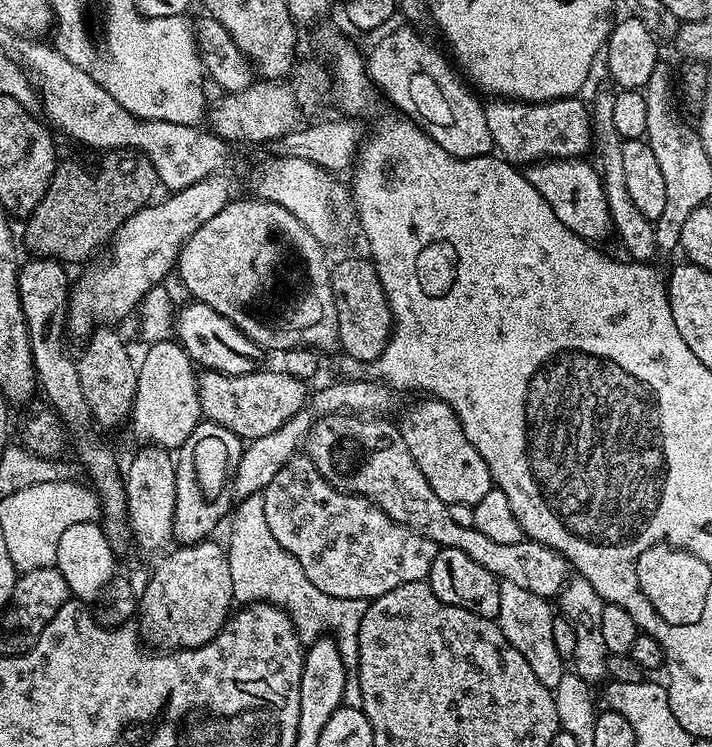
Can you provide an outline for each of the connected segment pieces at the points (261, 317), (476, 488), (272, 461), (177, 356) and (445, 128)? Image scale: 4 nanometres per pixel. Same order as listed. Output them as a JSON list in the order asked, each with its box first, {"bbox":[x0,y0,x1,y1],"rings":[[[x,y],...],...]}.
[{"bbox":[178,198,338,350],"rings":[[[253,198],[254,200],[233,199],[232,203],[226,205],[222,210],[218,210],[218,214],[214,214],[214,218],[210,218],[210,222],[206,222],[206,226],[198,229],[190,239],[185,240],[182,250],[180,251],[180,259],[178,261],[178,275],[189,297],[193,301],[205,304],[214,309],[218,314],[222,314],[222,318],[230,318],[230,322],[234,322],[234,326],[238,326],[238,330],[242,330],[242,334],[249,336],[255,344],[260,345],[264,350],[286,350],[287,348],[314,348],[317,350],[325,350],[324,348],[336,348],[338,332],[338,310],[335,308],[334,294],[331,292],[331,267],[330,261],[324,257],[326,248],[320,244],[313,234],[306,230],[306,226],[302,226],[298,218],[294,214],[290,214],[289,210],[283,209],[282,206],[276,205],[272,201],[263,200],[261,198]]]},{"bbox":[398,398,494,506],"rings":[[[435,398],[417,400],[420,401],[413,408],[405,410],[404,417],[398,420],[398,427],[406,442],[406,450],[410,450],[410,458],[414,458],[414,462],[418,462],[418,470],[422,470],[426,482],[430,482],[430,490],[434,490],[434,494],[438,494],[438,498],[442,498],[442,502],[449,505],[475,506],[478,502],[482,502],[482,498],[486,498],[486,494],[490,494],[490,490],[494,487],[486,458],[482,458],[482,454],[478,454],[478,450],[474,446],[470,446],[470,438],[466,438],[454,410],[448,403]]]},{"bbox":[232,378,393,501],"rings":[[[343,378],[335,381],[337,384],[328,384],[311,393],[310,399],[305,403],[294,418],[290,418],[274,434],[266,434],[263,438],[249,440],[245,443],[244,454],[240,459],[240,468],[236,472],[236,479],[232,482],[232,491],[237,501],[245,500],[248,496],[263,493],[274,474],[290,462],[292,456],[297,455],[305,447],[308,435],[313,424],[324,416],[335,412],[351,412],[353,414],[384,414],[392,404],[393,389],[388,385],[379,383],[371,378],[362,380],[345,380]]]},{"bbox":[132,339,202,450],"rings":[[[175,339],[147,345],[148,353],[138,364],[136,397],[132,403],[132,436],[144,446],[178,450],[202,422],[197,369],[186,350]]]},{"bbox":[367,27,493,160],"rings":[[[404,27],[408,28],[385,31],[385,36],[373,46],[372,53],[367,53],[368,77],[379,95],[383,99],[385,96],[399,115],[413,120],[431,140],[438,142],[446,154],[459,160],[489,155],[493,147],[490,126],[486,126],[484,104],[468,93],[443,51],[440,53],[438,49],[431,48],[412,29],[415,27]]]}]

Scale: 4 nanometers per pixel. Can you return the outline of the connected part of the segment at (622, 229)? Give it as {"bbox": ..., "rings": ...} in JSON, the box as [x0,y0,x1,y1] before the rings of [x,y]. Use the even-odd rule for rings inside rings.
{"bbox":[590,91,658,261],"rings":[[[611,91],[600,92],[593,100],[590,100],[590,121],[594,137],[594,148],[595,151],[600,151],[598,168],[602,173],[604,193],[606,194],[608,209],[612,215],[615,235],[620,235],[620,240],[624,243],[625,250],[629,252],[627,255],[633,261],[651,261],[653,259],[651,256],[658,252],[656,229],[653,221],[647,220],[638,211],[638,206],[634,206],[630,193],[626,191],[626,177],[624,177],[622,167],[622,146],[624,141],[621,140],[618,130],[614,130],[614,95]]]}

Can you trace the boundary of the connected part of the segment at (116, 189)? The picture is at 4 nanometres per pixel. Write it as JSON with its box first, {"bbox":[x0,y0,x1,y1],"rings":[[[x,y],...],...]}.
{"bbox":[22,148,161,262],"rings":[[[113,148],[111,150],[105,151],[104,156],[100,160],[100,169],[97,170],[96,176],[88,168],[83,168],[76,160],[64,160],[61,159],[56,165],[56,172],[52,176],[52,181],[49,182],[48,193],[40,202],[38,202],[37,208],[32,212],[30,216],[27,217],[26,223],[28,225],[24,228],[24,240],[22,236],[22,244],[29,248],[29,253],[35,254],[40,258],[51,258],[61,262],[69,262],[68,260],[84,260],[83,262],[88,262],[97,255],[96,251],[100,247],[107,245],[109,243],[110,237],[116,233],[118,229],[122,226],[122,222],[126,222],[126,218],[130,218],[139,208],[144,208],[147,204],[153,203],[154,197],[157,195],[156,188],[161,187],[160,179],[158,178],[158,170],[154,166],[154,162],[150,162],[150,158],[144,152],[137,152],[134,148]]]}

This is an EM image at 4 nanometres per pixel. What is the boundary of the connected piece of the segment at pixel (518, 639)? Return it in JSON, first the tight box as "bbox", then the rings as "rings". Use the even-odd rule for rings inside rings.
{"bbox":[498,583,566,690],"rings":[[[505,583],[500,585],[498,623],[502,634],[506,634],[510,646],[514,646],[514,650],[518,650],[518,654],[522,654],[526,662],[530,662],[530,670],[534,670],[538,682],[555,690],[566,673],[566,661],[560,657],[554,647],[554,611],[552,612],[548,604],[551,603],[545,597],[530,594],[530,590],[522,590],[522,586]]]}

